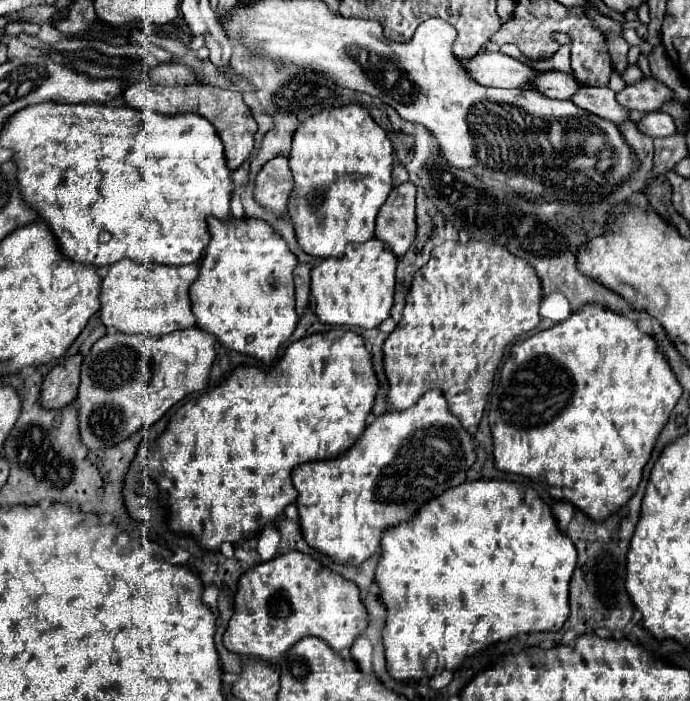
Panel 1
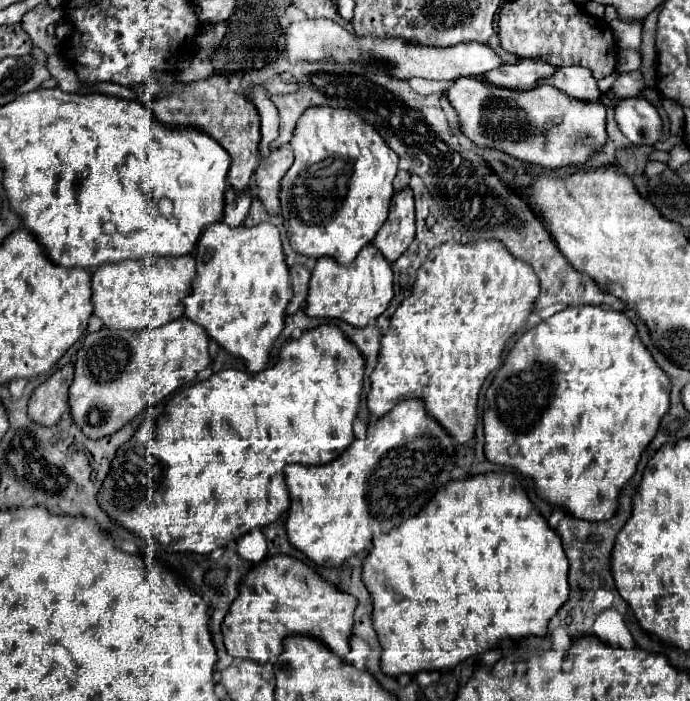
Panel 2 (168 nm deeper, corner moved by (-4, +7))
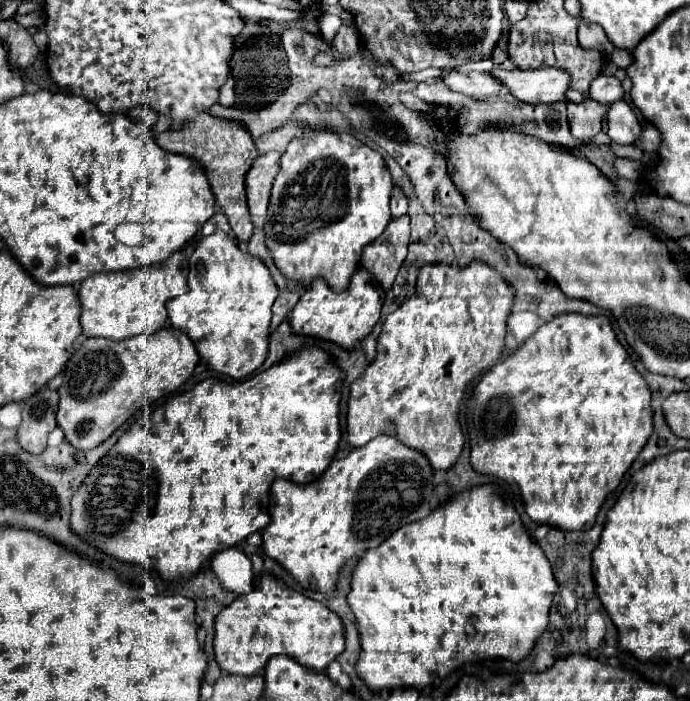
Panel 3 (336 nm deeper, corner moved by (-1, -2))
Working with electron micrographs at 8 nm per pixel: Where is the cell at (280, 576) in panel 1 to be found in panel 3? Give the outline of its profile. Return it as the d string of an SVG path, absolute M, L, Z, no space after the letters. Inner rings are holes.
M263 575L251 593L239 595L231 605L227 605L215 617L213 647L215 647L217 665L231 675L245 675L245 677L257 675L265 667L269 657L279 653L289 655L291 659L295 659L297 663L301 663L311 671L323 673L327 665L345 649L345 637L339 617L333 611L329 611L323 603L317 603L293 589L287 589L281 581L277 581L271 575Z

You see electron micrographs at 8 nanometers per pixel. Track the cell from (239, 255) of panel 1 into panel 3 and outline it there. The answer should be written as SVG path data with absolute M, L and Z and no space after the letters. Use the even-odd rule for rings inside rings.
M216 231L209 237L203 237L193 255L189 257L189 283L187 293L169 299L167 313L169 323L175 329L181 329L195 343L199 353L199 363L207 365L211 371L223 373L231 379L245 379L255 369L259 369L267 357L269 345L269 321L271 321L271 305L279 289L275 287L269 269L255 257L251 257L245 249L239 249L235 234Z

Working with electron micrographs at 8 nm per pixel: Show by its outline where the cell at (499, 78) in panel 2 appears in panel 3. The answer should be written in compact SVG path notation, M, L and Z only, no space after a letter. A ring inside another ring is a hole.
M451 69L443 73L443 81L449 89L477 97L477 99L503 93L503 85L499 85L499 81L495 81L489 73L479 73L479 71L461 73L461 71Z

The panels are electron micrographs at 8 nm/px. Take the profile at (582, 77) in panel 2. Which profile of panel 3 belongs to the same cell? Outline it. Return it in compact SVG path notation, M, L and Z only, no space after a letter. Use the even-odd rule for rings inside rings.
M493 69L491 75L523 103L563 101L565 91L569 91L567 81L571 81L571 77L567 77L567 73L563 73L561 69Z

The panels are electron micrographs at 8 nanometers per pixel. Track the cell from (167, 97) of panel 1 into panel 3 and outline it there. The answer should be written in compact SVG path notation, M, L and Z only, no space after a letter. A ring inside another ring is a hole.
M201 113L199 117L183 125L177 133L167 131L157 135L157 145L169 153L187 155L205 171L209 185L213 189L215 201L225 213L237 241L247 243L253 235L253 223L249 219L249 209L245 199L245 175L247 175L247 169L251 167L251 161L259 155L259 151L251 135L245 131L245 127L235 121L223 121L223 119L211 117L209 113Z

